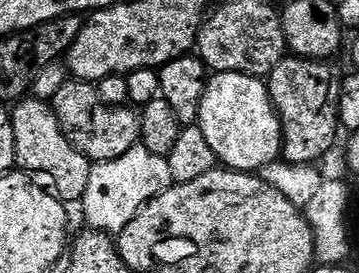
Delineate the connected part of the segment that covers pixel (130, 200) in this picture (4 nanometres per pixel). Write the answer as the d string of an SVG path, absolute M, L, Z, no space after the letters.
M141 144L120 160L95 163L90 170L85 196L80 203L91 229L119 234L152 199L173 185L166 157L156 156Z

